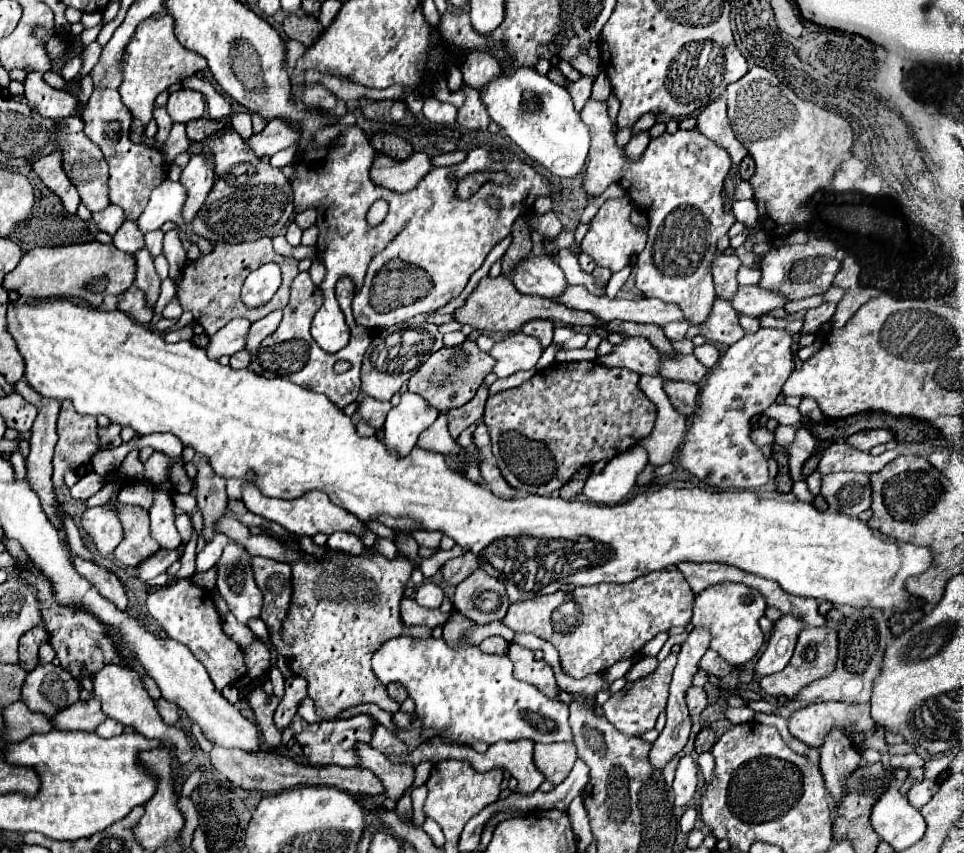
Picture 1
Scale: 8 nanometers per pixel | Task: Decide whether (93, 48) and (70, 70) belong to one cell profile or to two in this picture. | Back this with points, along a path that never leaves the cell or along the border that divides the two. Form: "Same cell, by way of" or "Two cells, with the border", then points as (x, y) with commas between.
Two cells, with the border (67, 82), (73, 81), (78, 76), (78, 73), (80, 73), (80, 69), (82, 68), (82, 58), (79, 56)

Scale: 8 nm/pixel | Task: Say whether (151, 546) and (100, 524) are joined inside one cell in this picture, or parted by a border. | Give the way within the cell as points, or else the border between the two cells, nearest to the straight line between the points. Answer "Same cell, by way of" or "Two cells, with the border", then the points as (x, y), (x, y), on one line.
Two cells, with the border (112, 512), (117, 515), (125, 529), (124, 540), (121, 540), (120, 545), (116, 547), (112, 555)

